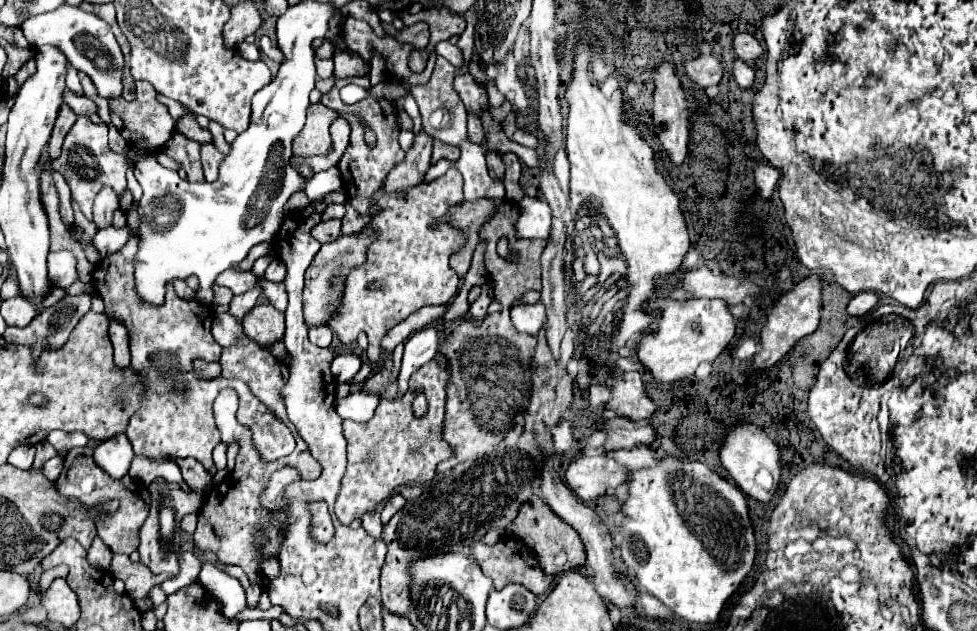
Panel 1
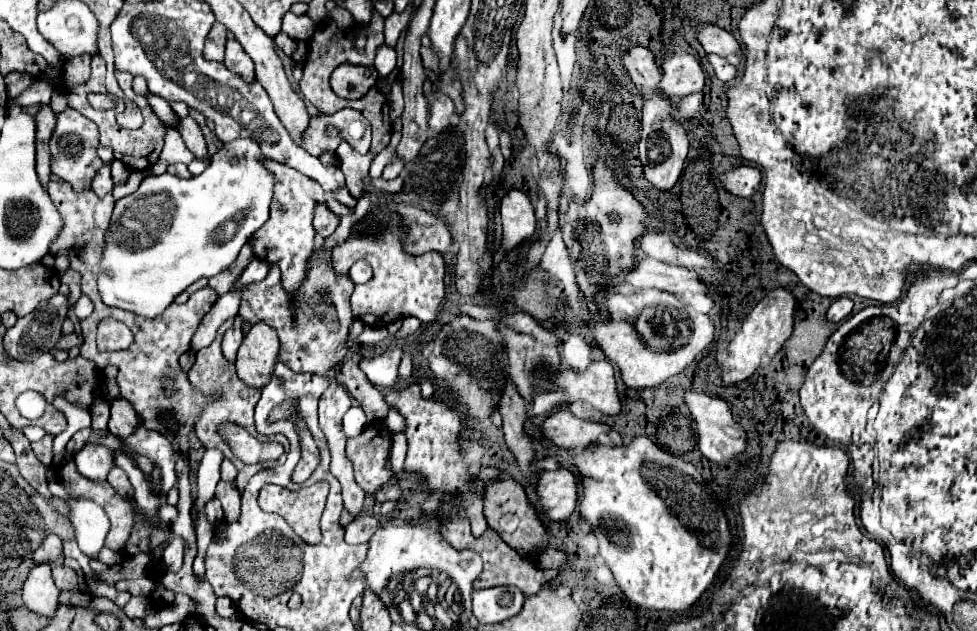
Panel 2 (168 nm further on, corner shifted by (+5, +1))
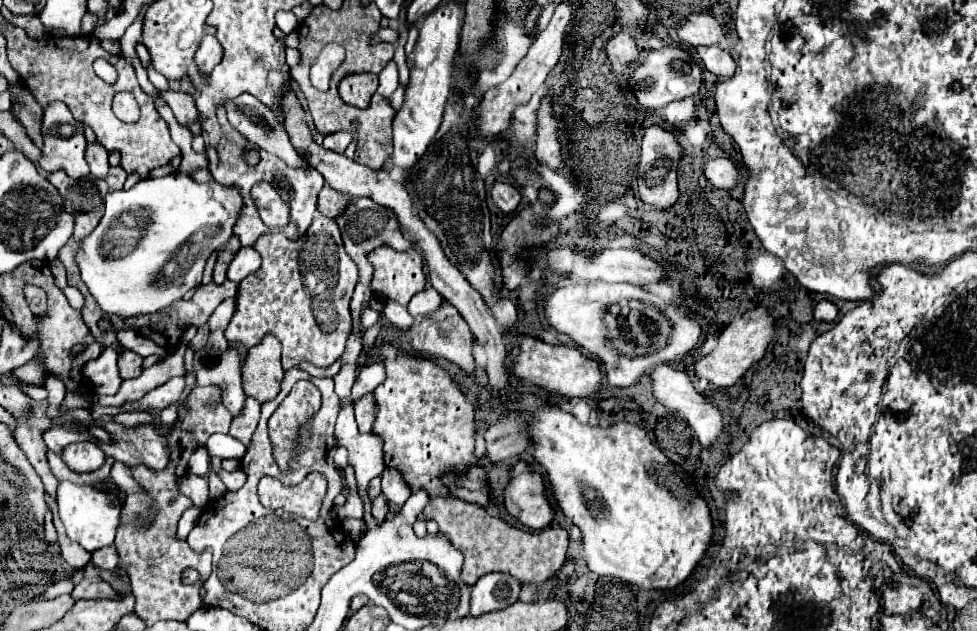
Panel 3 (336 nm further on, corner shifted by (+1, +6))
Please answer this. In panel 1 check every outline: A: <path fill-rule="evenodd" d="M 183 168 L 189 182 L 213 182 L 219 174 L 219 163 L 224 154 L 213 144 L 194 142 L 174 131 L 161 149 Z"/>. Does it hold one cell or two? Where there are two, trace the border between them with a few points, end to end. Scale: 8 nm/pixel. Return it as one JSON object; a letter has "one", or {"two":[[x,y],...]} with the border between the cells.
{"A":{"two":[[201,144],[199,157],[204,180]]}}

